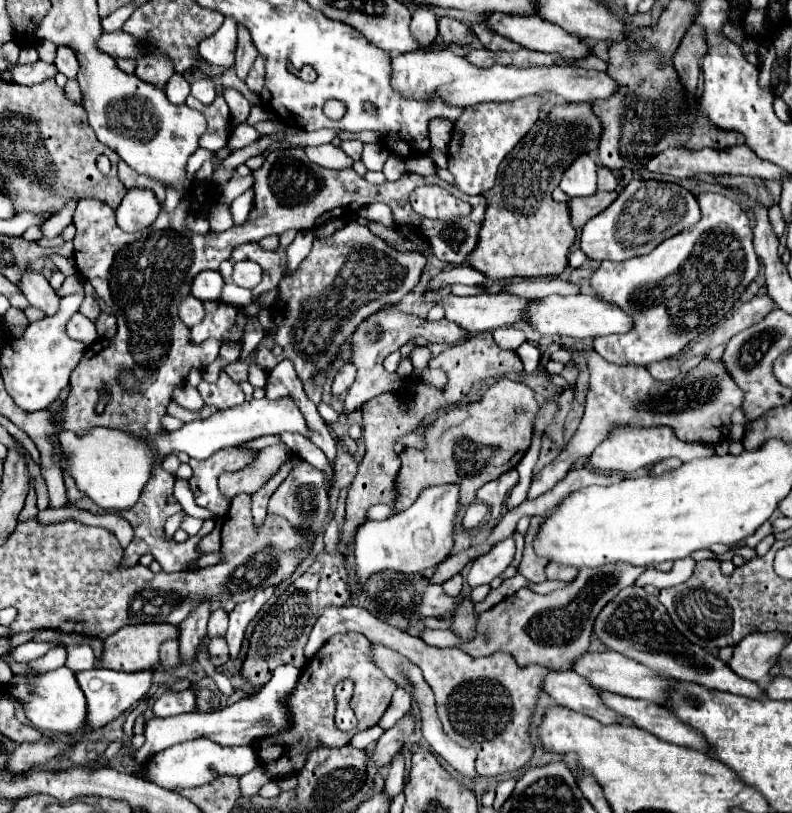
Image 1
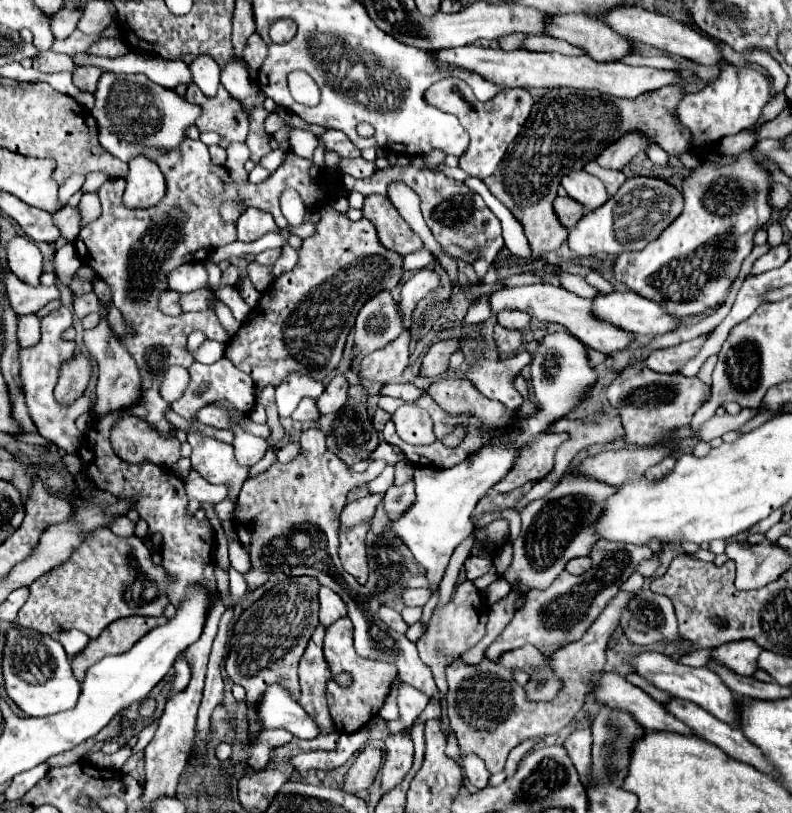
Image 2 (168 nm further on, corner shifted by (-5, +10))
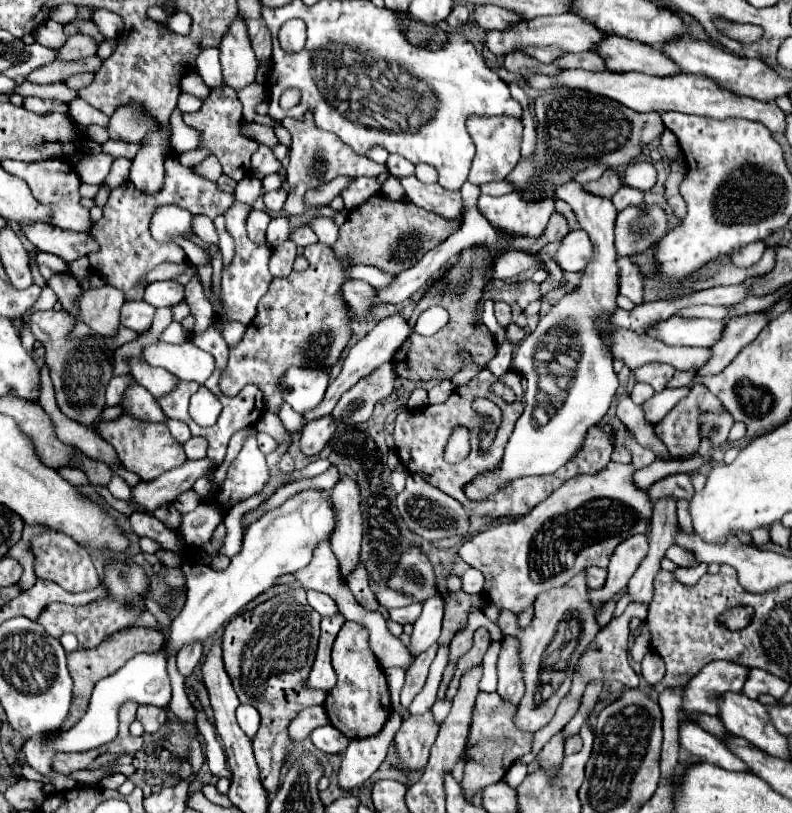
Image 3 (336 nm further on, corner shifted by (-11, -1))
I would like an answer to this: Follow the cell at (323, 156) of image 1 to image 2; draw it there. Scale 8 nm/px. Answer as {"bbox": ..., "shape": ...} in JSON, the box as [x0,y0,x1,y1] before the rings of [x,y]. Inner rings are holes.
{"bbox":[289,129,319,159],"shape":[[[293,129],[291,131],[289,149],[297,151],[297,155],[311,159],[315,149],[317,149],[317,145],[319,145],[319,141],[317,141],[317,137],[311,131],[305,131],[305,129]]]}

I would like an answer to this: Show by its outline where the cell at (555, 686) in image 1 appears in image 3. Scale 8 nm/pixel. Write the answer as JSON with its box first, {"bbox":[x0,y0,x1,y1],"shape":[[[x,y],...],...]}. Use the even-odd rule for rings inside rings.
{"bbox":[679,722,749,772],"shape":[[[693,722],[679,724],[679,744],[681,744],[681,752],[695,754],[709,764],[717,764],[719,768],[733,772],[749,772],[747,764],[735,754],[731,754],[731,750],[727,750],[727,746],[723,746],[719,738],[705,732],[701,726]]]}

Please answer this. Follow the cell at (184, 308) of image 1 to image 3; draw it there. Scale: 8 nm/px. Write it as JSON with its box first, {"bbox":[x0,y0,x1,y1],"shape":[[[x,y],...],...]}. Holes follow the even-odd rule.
{"bbox":[121,302,155,332],"shape":[[[125,302],[121,308],[121,324],[135,330],[135,332],[143,332],[151,326],[155,308],[145,304],[145,302]]]}

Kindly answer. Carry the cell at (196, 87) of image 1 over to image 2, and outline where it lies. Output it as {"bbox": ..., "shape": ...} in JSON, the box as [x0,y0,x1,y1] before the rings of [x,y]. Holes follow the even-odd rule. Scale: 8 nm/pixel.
{"bbox":[189,55,221,97],"shape":[[[201,55],[189,65],[189,69],[193,73],[193,83],[205,95],[213,97],[217,93],[217,87],[219,87],[219,75],[221,75],[219,65],[209,55]]]}

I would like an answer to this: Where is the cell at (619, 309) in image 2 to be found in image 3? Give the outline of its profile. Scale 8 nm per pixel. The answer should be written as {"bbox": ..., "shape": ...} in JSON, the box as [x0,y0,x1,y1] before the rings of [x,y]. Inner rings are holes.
{"bbox":[651,316,723,348],"shape":[[[671,316],[659,322],[651,334],[671,346],[705,346],[711,348],[723,336],[723,320],[711,318],[679,318]]]}

